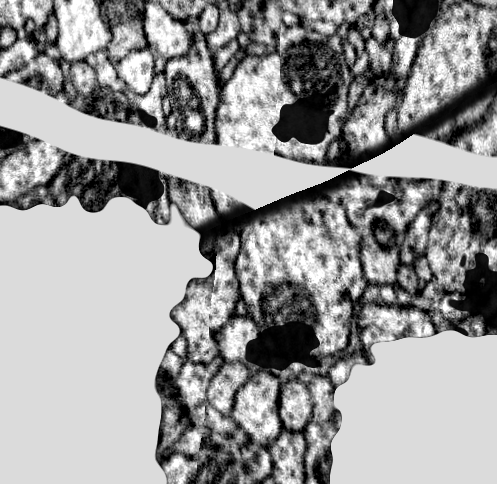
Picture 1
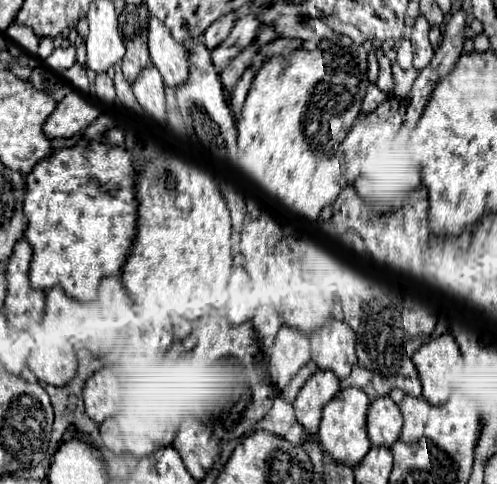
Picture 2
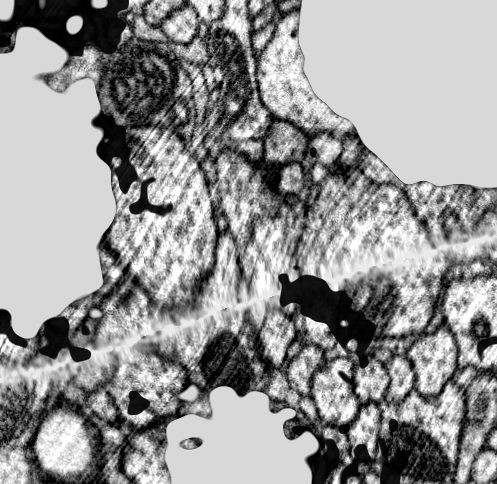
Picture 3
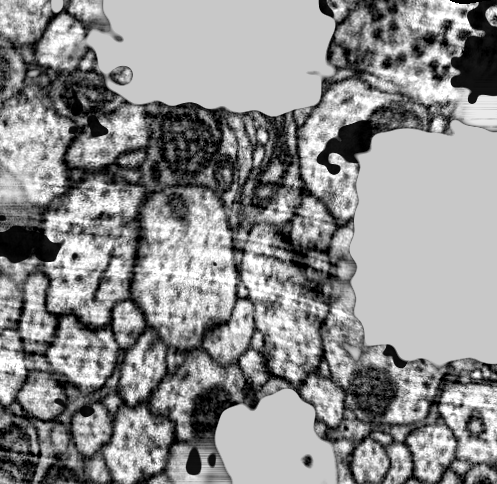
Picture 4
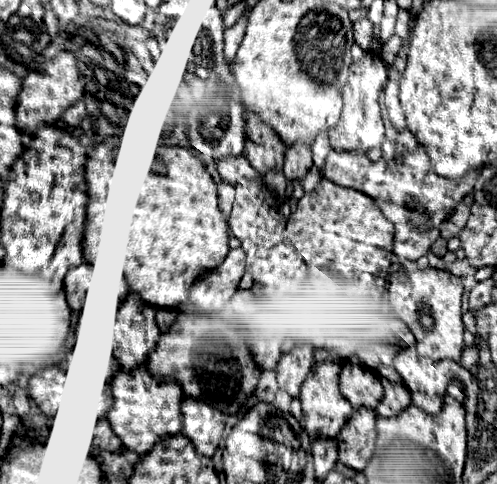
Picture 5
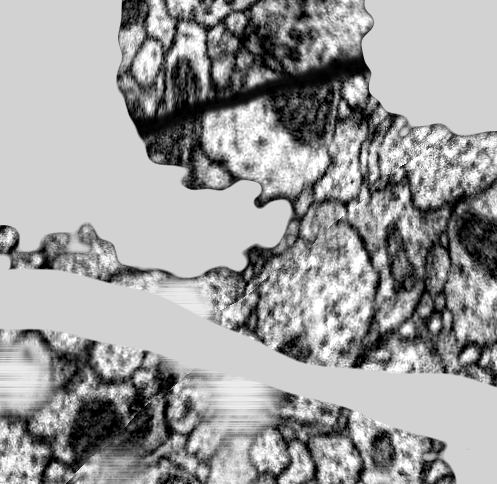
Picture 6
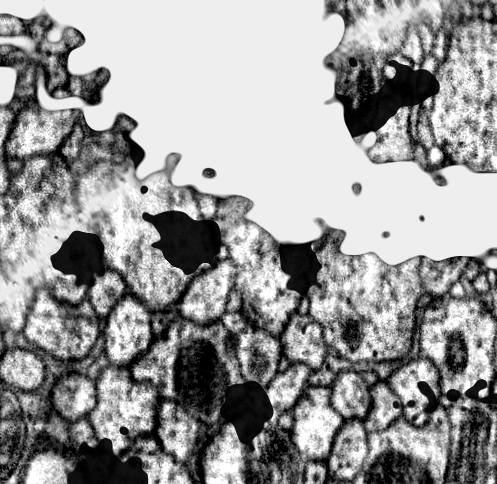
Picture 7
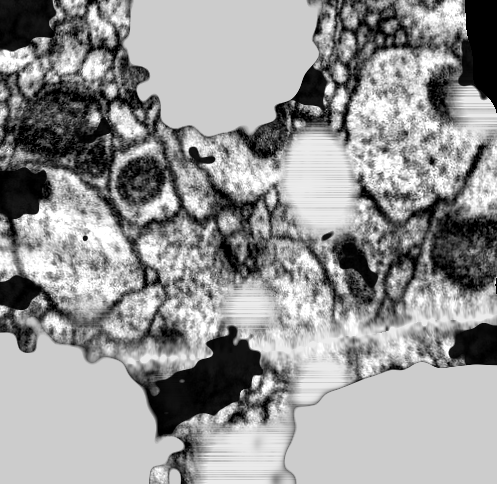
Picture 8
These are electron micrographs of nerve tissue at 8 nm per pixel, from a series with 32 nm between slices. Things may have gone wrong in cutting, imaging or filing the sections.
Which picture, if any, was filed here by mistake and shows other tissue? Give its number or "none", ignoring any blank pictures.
none

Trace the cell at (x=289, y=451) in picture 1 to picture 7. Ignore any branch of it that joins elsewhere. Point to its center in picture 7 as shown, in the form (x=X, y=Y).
(x=345, y=463)

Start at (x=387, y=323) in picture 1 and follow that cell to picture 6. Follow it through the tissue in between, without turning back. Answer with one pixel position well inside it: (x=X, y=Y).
(x=390, y=446)

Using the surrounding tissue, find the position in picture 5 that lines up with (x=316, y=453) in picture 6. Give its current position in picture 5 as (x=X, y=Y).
(x=403, y=372)

